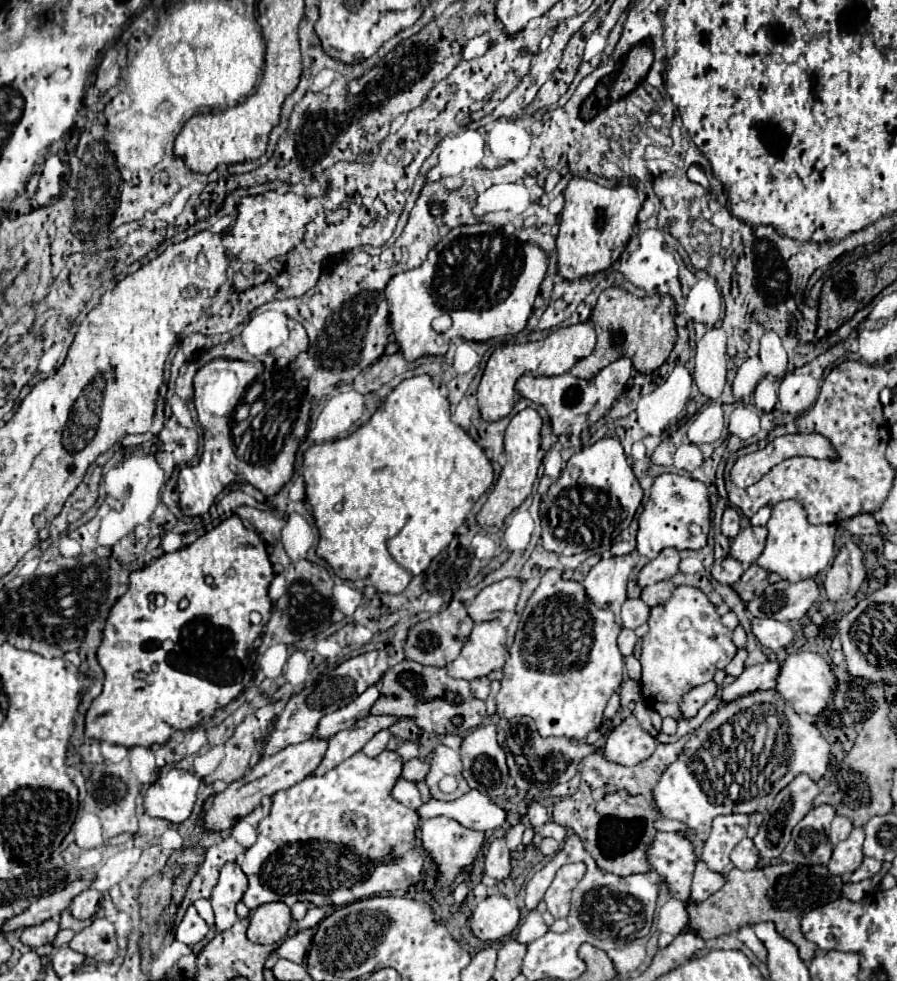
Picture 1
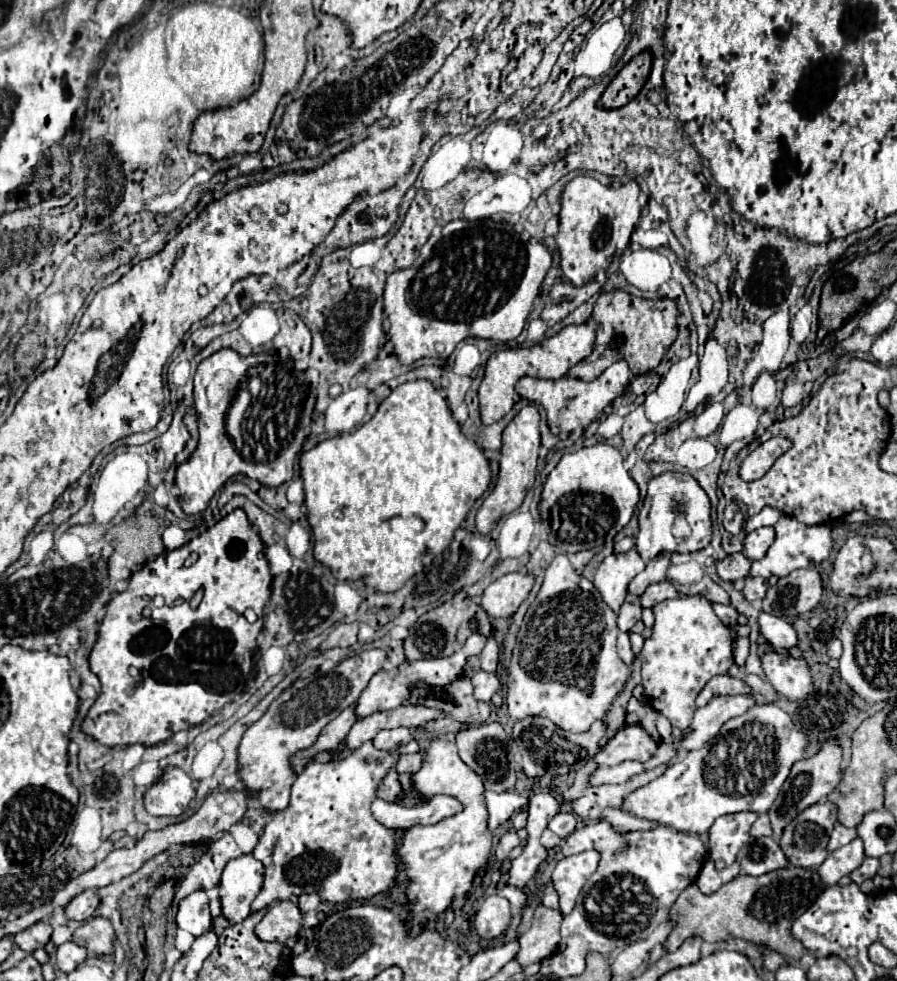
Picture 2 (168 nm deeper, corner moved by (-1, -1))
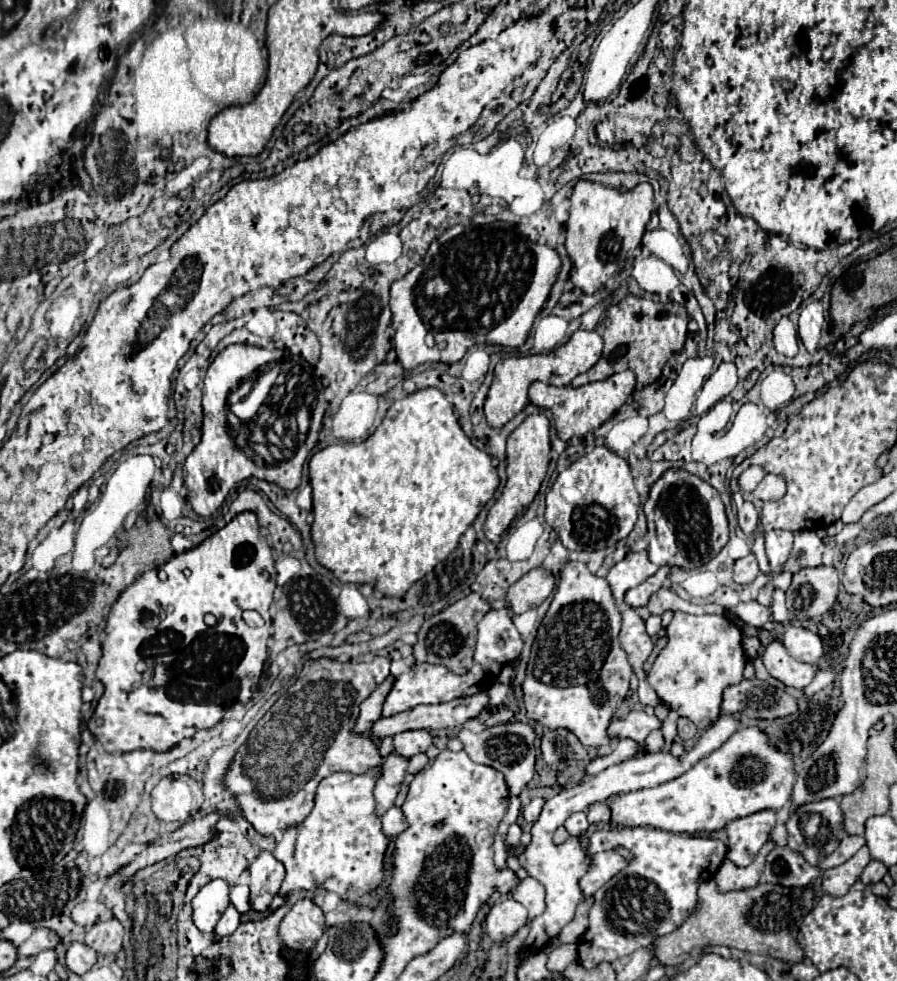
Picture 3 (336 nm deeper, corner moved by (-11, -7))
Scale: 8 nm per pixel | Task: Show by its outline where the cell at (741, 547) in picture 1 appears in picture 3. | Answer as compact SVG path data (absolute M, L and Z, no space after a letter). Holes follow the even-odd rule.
M786 530L766 532L766 554L768 554L772 570L780 568L786 562L790 548L792 548L792 534L790 532L786 532Z

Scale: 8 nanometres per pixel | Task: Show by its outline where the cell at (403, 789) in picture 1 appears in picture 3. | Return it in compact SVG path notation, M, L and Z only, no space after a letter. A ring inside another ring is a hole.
M376 656L372 662L360 662L360 664L340 664L336 660L320 658L320 660L308 660L296 680L294 686L288 688L286 694L282 694L276 704L264 714L264 718L256 724L248 740L240 746L240 750L234 756L232 768L224 776L224 786L232 790L236 796L244 818L264 836L274 834L276 830L284 830L288 826L300 824L314 806L314 788L318 782L332 772L368 772L370 768L384 766L382 776L376 782L374 796L376 796L376 814L382 816L386 808L394 806L394 800L400 792L400 786L406 776L408 760L390 754L386 758L380 758L374 742L364 742L362 736L352 734L352 726L358 718L358 704L364 702L386 678L390 676L390 660L384 656Z

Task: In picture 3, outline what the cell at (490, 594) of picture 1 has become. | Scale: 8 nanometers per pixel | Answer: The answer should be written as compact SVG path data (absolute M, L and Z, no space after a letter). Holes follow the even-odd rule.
M536 568L508 588L506 606L512 614L524 614L530 608L538 608L552 594L552 590L554 576L544 568Z

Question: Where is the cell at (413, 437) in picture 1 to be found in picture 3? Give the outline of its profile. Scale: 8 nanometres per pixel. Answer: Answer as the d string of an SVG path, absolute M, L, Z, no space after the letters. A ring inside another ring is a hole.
M422 388L412 394L408 394L402 400L396 400L388 412L382 424L374 430L374 434L364 442L342 442L334 446L326 446L324 450L316 452L309 461L310 486L314 496L314 522L312 522L312 540L316 546L316 560L334 572L334 576L344 584L370 584L376 590L380 590L384 596L404 596L408 588L424 578L426 574L433 572L435 566L446 560L458 546L460 536L466 532L466 528L476 520L478 512L484 508L484 504L494 496L500 478L496 468L492 466L492 460L486 452L478 450L470 438L464 434L464 430L458 424L458 418L454 414L454 406L446 400L446 396L438 388Z

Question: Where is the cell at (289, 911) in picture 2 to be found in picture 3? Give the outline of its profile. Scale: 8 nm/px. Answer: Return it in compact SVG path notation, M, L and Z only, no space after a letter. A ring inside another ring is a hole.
M298 900L284 920L278 934L292 950L310 950L324 932L324 914L312 900Z

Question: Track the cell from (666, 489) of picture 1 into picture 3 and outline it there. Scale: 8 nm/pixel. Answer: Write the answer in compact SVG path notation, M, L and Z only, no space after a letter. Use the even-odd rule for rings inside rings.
M682 468L666 470L652 486L648 502L644 504L644 514L648 520L648 558L658 566L702 566L728 542L728 520L718 490Z

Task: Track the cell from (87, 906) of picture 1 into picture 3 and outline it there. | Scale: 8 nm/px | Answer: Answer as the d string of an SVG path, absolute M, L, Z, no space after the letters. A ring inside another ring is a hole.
M84 900L72 910L72 920L80 926L92 926L98 922L102 910L104 910L104 904L100 900Z

